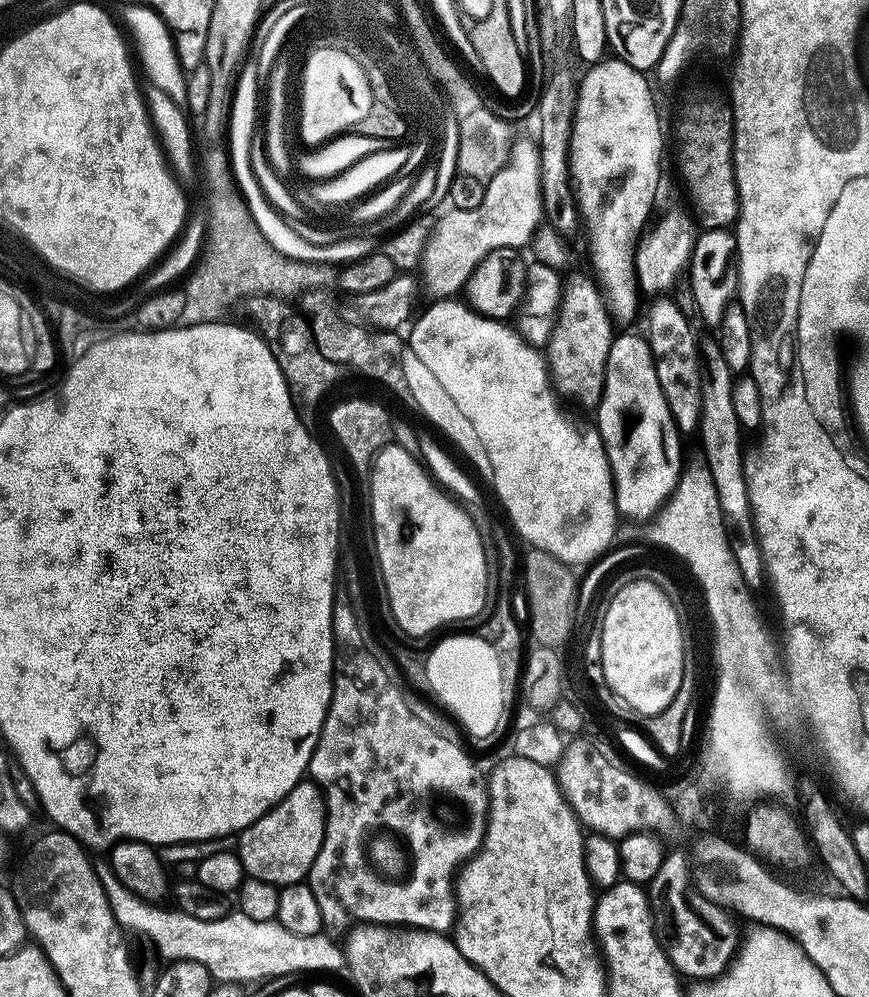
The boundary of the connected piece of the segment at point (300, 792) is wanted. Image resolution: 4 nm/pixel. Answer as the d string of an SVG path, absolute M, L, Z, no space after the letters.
M308 778L301 780L282 802L239 833L238 855L245 873L277 886L307 881L310 866L314 866L314 858L322 850L327 817L328 807L324 805L324 793L319 785Z

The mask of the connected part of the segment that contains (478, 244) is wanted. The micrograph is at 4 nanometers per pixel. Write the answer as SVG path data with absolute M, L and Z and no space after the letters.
M524 140L517 145L514 159L511 164L503 169L497 176L487 181L484 190L484 201L478 210L448 210L441 220L435 221L430 238L424 247L424 256L418 265L418 272L424 275L422 284L428 287L432 298L452 298L456 291L467 285L470 274L494 250L514 248L517 250L531 245L532 235L542 223L543 199L540 196L540 149L537 141Z

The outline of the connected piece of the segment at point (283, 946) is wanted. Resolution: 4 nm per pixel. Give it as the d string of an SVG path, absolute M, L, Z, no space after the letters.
M111 863L96 864L102 890L110 902L110 910L120 927L142 932L160 951L164 962L193 960L202 962L213 981L264 980L267 976L288 976L291 972L336 972L345 967L343 947L328 937L290 934L275 920L254 922L239 910L229 911L220 920L199 920L179 910L171 910L156 902L145 902L134 895L112 873Z

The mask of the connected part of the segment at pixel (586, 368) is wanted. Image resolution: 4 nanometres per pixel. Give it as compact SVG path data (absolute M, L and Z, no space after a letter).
M572 272L563 277L560 312L546 345L546 363L553 389L561 397L569 396L582 407L592 410L604 397L606 358L610 358L614 321L608 314L599 283L585 272Z

